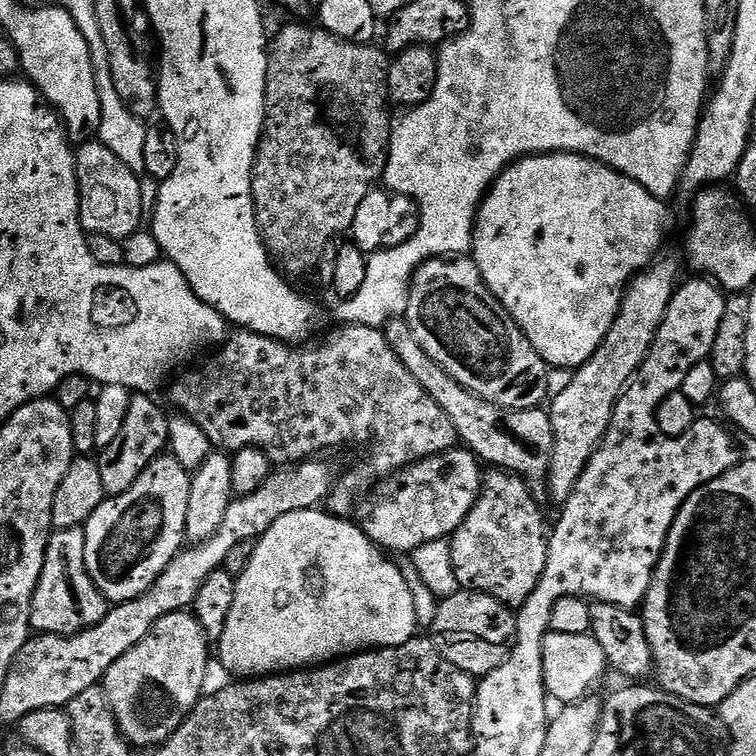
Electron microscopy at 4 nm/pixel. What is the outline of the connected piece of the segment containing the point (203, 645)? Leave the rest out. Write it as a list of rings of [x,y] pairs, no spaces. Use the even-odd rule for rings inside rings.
[[[191,611],[166,614],[138,646],[126,650],[105,674],[102,687],[116,714],[120,732],[129,744],[151,750],[167,742],[205,695],[202,678],[206,666],[210,637]]]

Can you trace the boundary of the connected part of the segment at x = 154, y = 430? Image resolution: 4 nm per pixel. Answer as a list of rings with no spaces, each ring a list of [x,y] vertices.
[[[148,394],[133,395],[130,410],[126,414],[126,422],[122,426],[122,434],[111,448],[99,453],[98,463],[102,470],[102,486],[109,497],[121,496],[138,478],[156,461],[165,455],[170,444],[168,431],[169,413],[164,413]]]

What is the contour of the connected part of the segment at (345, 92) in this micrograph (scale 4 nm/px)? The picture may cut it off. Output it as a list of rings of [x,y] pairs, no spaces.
[[[290,22],[285,23],[271,41],[264,135],[256,149],[252,201],[256,204],[256,225],[271,259],[289,277],[304,276],[318,268],[326,244],[351,229],[362,198],[377,187],[384,175],[394,120],[388,117],[390,60],[383,47],[376,47],[375,43],[351,44],[319,27],[307,28]]]

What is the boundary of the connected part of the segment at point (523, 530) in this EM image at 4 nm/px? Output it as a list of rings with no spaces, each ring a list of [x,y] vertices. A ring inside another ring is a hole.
[[[492,470],[483,477],[480,496],[476,505],[450,537],[454,570],[461,589],[485,592],[495,600],[509,606],[519,606],[534,594],[548,558],[549,525],[544,525],[544,512],[528,489],[529,481],[503,470]]]

